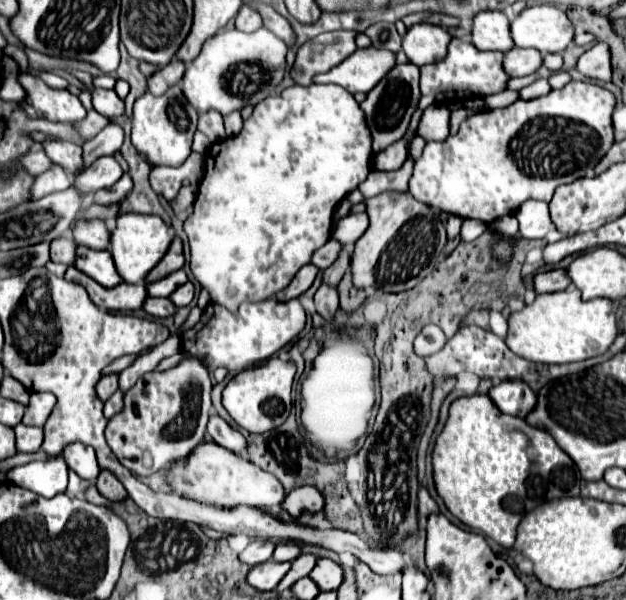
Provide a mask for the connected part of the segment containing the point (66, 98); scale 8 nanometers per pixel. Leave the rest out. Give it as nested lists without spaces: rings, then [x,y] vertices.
[[[29,73],[21,75],[19,83],[27,93],[21,103],[27,117],[37,115],[45,117],[47,121],[81,121],[85,117],[81,101],[67,89],[51,89],[41,79]]]

